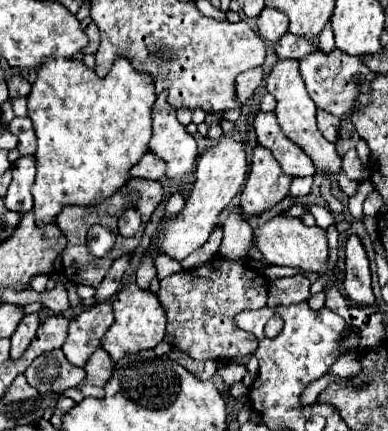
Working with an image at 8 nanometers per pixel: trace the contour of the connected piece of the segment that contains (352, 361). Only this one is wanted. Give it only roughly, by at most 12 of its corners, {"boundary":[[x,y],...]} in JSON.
{"boundary":[[353,350],[341,356],[331,374],[353,378],[361,372],[361,352]]}

